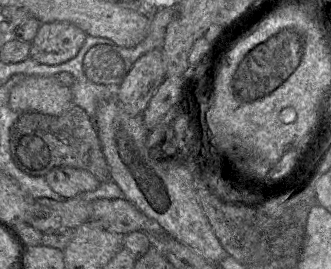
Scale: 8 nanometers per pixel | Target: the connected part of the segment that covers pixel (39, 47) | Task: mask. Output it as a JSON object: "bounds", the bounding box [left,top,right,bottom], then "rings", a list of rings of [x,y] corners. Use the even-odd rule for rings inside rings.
{"bounds":[29,23,85,65],"rings":[[[41,23],[30,42],[29,57],[47,65],[65,63],[78,54],[85,38],[84,31],[72,23]]]}

